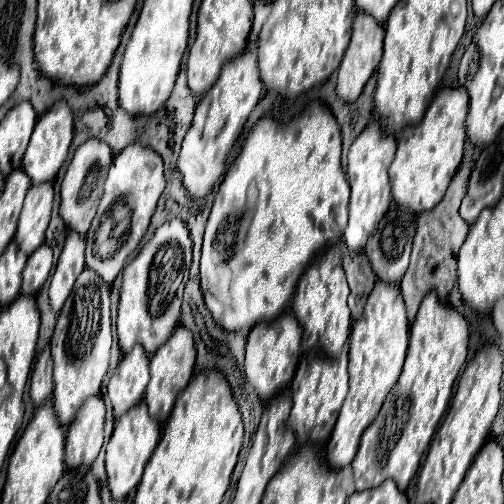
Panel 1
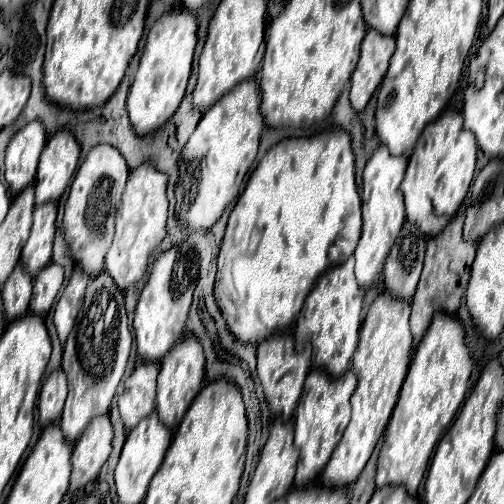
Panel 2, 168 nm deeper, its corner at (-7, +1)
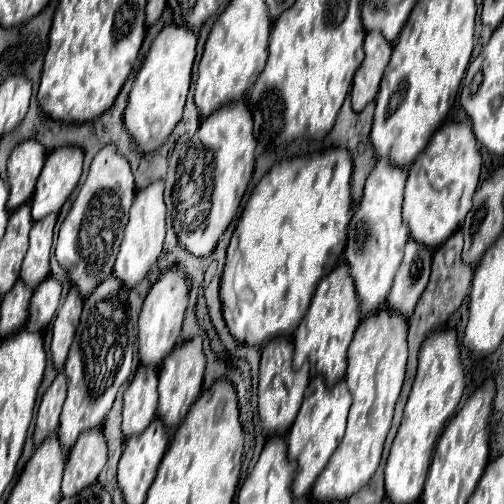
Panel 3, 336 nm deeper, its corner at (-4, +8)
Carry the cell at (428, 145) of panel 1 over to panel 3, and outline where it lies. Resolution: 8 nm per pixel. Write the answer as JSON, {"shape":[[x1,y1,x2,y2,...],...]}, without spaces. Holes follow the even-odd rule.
{"shape":[[443,124,409,170,403,218,411,230,411,238,429,248,439,248,453,232,457,232,473,206,473,192,479,186,479,176,481,154,471,124]]}

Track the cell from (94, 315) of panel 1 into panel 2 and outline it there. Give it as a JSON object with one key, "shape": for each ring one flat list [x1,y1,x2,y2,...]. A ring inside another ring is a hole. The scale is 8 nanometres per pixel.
{"shape":[[100,273,88,283,84,305,64,345,62,369,68,375,68,397,60,417,60,427,66,441,74,443,82,435,90,419,108,413,116,387,124,375,130,345,132,335,128,331,124,295,116,287,112,277,108,277,108,273]]}

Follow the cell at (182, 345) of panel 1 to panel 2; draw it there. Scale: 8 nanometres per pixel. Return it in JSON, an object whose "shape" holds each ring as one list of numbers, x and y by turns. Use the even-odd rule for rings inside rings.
{"shape":[[184,337,180,343,176,343,176,347,172,347,172,351,168,351,168,355,160,361,160,373,158,373,158,395,156,395,156,411,160,421,168,427,168,429,176,429,186,413,186,409,190,407,192,399,198,395,198,391,202,389,202,381,204,381,204,351,202,351,202,343,196,337]]}

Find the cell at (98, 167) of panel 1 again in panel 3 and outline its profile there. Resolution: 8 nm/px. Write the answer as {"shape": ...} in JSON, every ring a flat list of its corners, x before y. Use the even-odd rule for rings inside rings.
{"shape":[[113,144,99,150,89,168,89,176,81,186,73,208,61,224,55,258,65,268,69,280,79,288,81,296,89,296,101,280,113,274,113,264,117,258,117,248,125,224,129,222,129,208,135,196,135,180,129,162,117,152]]}

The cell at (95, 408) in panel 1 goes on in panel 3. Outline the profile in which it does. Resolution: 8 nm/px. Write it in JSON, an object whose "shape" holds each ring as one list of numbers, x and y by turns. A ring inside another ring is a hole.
{"shape":[[93,428,89,432,83,432,73,446,67,466,65,466,65,476,63,476,63,496,75,496,83,488,91,486,99,472,103,470,107,462,107,444,103,438,101,428]]}

